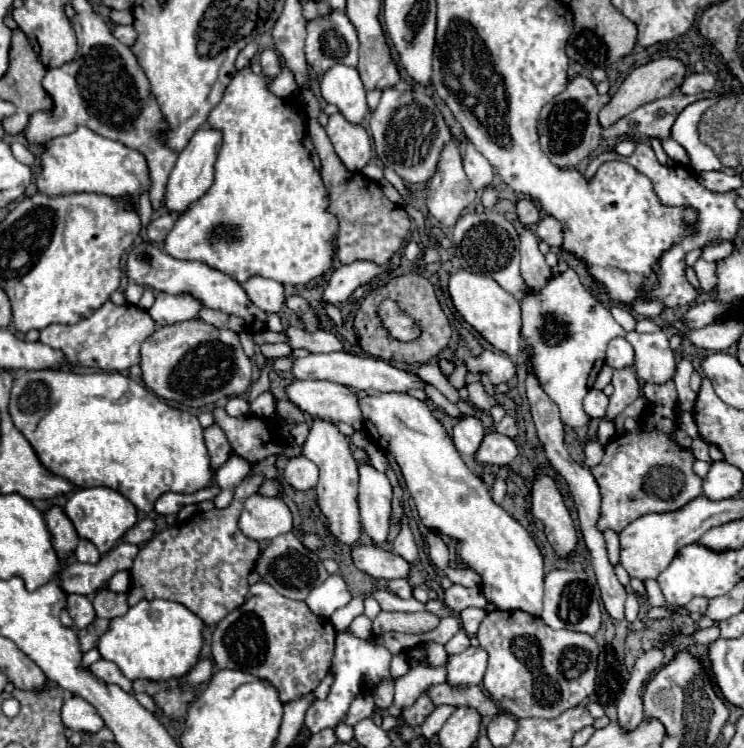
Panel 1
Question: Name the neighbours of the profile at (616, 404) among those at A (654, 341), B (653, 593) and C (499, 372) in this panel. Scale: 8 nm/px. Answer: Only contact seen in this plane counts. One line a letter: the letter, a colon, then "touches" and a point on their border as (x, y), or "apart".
A: touches (636, 375)
B: apart
C: apart

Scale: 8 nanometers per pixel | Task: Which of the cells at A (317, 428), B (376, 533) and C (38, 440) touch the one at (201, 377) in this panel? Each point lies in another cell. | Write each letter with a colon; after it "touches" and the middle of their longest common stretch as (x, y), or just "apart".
A: apart
B: apart
C: touches (168, 401)

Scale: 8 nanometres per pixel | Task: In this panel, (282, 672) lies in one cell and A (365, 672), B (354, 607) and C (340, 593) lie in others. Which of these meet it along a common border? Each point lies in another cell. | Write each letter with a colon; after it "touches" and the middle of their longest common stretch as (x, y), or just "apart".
A: touches (334, 649)
B: touches (333, 624)
C: touches (313, 612)

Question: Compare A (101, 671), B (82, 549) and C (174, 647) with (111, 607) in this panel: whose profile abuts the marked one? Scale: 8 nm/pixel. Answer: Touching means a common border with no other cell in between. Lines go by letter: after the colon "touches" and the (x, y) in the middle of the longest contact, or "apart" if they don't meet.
A: apart
B: apart
C: touches (119, 615)

